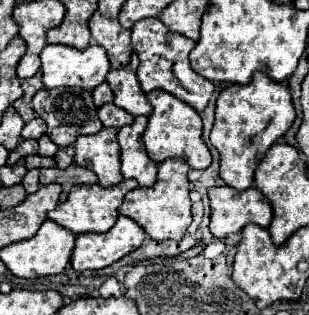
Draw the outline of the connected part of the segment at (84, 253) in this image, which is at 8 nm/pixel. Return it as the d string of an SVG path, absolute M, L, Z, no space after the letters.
M119 215L117 223L107 233L77 235L71 265L75 271L103 269L127 253L139 249L145 241L145 231L129 217Z

